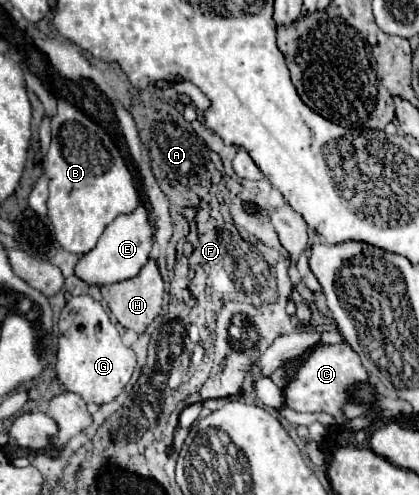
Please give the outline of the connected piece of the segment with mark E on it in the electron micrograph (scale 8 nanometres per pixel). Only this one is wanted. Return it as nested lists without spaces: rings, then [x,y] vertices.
[[[139,206],[131,214],[117,216],[101,234],[97,246],[83,254],[75,266],[75,276],[81,278],[89,286],[109,286],[121,280],[129,280],[139,274],[139,270],[149,260],[149,252],[153,246],[155,228],[149,222],[149,212],[145,206]]]

